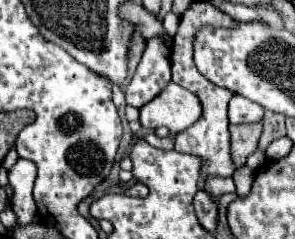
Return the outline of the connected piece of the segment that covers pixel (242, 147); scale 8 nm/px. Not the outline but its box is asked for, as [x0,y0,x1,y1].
[230,124,262,168]

